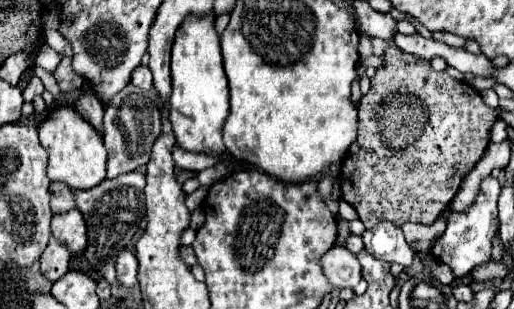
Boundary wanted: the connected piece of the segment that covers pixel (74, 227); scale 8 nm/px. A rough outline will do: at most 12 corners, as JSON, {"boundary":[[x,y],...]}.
{"boundary":[[78,208],[54,214],[52,236],[74,254],[86,248],[86,224]]}

